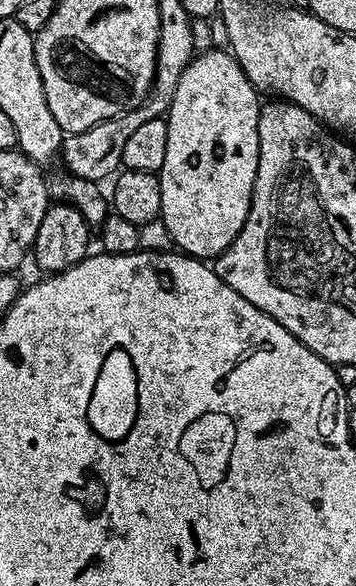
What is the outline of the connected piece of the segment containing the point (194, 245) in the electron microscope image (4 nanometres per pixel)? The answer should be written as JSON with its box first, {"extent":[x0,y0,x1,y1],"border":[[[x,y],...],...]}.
{"extent":[157,50,261,261],"border":[[[208,50],[204,55],[202,53],[196,54],[185,69],[185,73],[181,73],[181,81],[177,81],[177,93],[173,93],[173,101],[165,116],[169,129],[169,145],[165,145],[165,165],[161,165],[161,169],[157,172],[161,185],[161,213],[159,218],[162,219],[165,229],[169,229],[172,244],[182,254],[189,255],[192,259],[204,261],[214,260],[225,249],[229,249],[229,245],[233,245],[237,233],[241,233],[241,229],[249,217],[249,205],[253,197],[257,165],[259,164],[259,109],[261,106],[260,92],[256,91],[255,86],[249,81],[249,77],[245,77],[241,65],[236,61],[230,50]]]}

